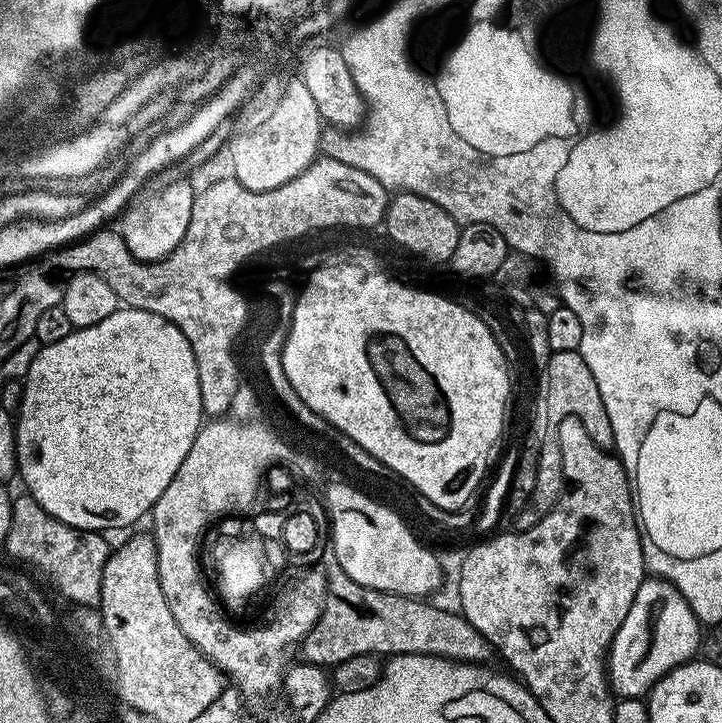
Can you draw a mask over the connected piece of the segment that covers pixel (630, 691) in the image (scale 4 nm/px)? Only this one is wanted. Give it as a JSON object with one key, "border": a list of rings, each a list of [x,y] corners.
{"border":[[[649,575],[638,586],[638,594],[608,650],[608,683],[613,693],[626,700],[647,697],[670,670],[687,664],[701,651],[701,641],[702,625],[690,610],[690,602],[670,581]]]}

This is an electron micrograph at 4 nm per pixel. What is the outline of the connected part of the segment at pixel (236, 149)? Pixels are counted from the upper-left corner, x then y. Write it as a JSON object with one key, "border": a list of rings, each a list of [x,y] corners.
{"border":[[[289,83],[288,92],[282,94],[276,109],[263,118],[265,120],[249,128],[241,127],[230,144],[235,161],[235,180],[246,186],[246,190],[255,192],[286,186],[290,178],[298,178],[298,174],[310,167],[322,152],[322,121],[318,106],[314,106],[314,98],[310,98],[310,90],[306,90],[304,84]]]}

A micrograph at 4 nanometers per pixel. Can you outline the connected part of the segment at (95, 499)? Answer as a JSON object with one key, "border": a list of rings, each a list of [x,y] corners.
{"border":[[[121,306],[110,318],[102,318],[102,322],[94,322],[94,326],[75,329],[66,338],[45,344],[30,362],[24,373],[24,393],[20,403],[20,411],[14,416],[16,433],[16,468],[18,476],[24,479],[27,495],[33,496],[46,509],[50,516],[58,518],[75,528],[83,528],[86,532],[103,533],[112,527],[127,529],[135,520],[149,515],[156,507],[158,498],[162,498],[162,490],[170,486],[174,474],[178,474],[178,466],[182,466],[182,458],[190,454],[190,446],[194,446],[194,438],[200,433],[205,423],[202,406],[202,390],[198,390],[198,366],[194,362],[194,350],[190,342],[186,342],[186,334],[174,326],[166,318],[154,314],[150,310],[138,310]]]}

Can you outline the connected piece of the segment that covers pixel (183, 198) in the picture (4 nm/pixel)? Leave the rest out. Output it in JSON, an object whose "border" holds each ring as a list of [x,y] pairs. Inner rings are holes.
{"border":[[[182,178],[161,190],[157,196],[149,198],[145,204],[129,207],[123,213],[124,225],[118,228],[124,237],[126,246],[139,260],[165,260],[167,256],[182,242],[186,230],[190,226],[190,218],[194,210],[196,194],[187,179]]]}

